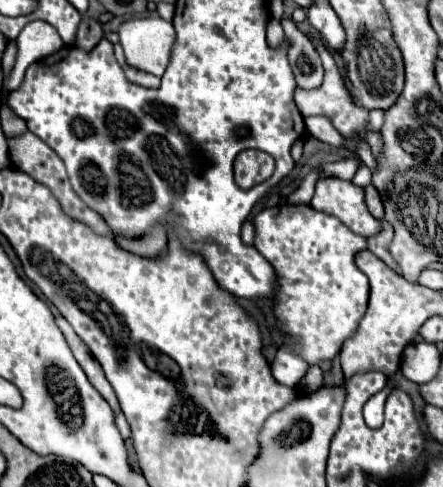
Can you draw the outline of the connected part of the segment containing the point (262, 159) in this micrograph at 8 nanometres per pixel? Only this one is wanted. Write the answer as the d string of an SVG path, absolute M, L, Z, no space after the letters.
M256 149L240 151L234 161L234 181L240 189L250 189L266 179L270 179L274 171L272 155Z

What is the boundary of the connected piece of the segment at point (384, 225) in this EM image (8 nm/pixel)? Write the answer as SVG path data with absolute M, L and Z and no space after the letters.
M284 203L284 205L276 205L276 207L268 207L260 211L254 217L254 225L256 225L254 247L260 251L264 259L270 261L280 281L280 295L276 297L276 317L280 321L280 327L286 331L286 339L300 341L302 357L310 365L320 365L322 361L330 361L334 355L340 353L344 341L356 333L356 325L364 317L364 311L368 305L370 283L368 283L368 277L360 273L358 267L354 265L354 255L366 249L368 245L368 249L376 257L380 257L388 267L392 267L400 275L400 267L396 267L396 261L390 257L390 251L388 251L392 243L392 235L394 235L392 225L386 219L380 219L380 231L364 239L362 235L352 233L340 219L322 215L310 205L292 205L292 203Z

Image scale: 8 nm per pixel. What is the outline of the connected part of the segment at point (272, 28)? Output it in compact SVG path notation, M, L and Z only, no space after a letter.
M270 19L268 21L268 45L270 47L280 47L282 41L284 41L284 31L282 31L280 21Z

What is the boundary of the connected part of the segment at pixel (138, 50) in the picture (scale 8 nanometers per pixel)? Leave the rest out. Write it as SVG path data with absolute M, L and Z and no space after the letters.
M162 17L132 19L120 25L118 35L130 65L162 77L176 35L172 23Z

